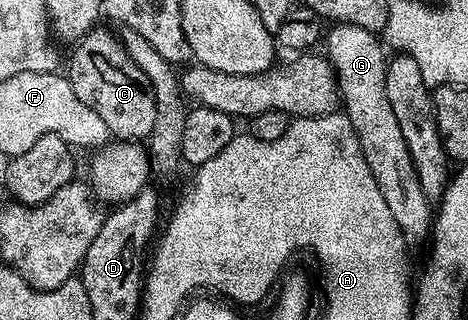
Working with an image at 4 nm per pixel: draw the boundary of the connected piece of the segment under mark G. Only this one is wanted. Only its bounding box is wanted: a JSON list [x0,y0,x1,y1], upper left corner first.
[324,23,435,242]

